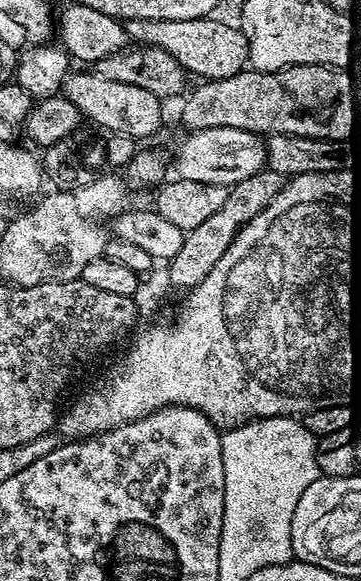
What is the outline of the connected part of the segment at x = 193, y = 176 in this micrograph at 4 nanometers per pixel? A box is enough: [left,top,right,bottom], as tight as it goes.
[173,128,266,188]

